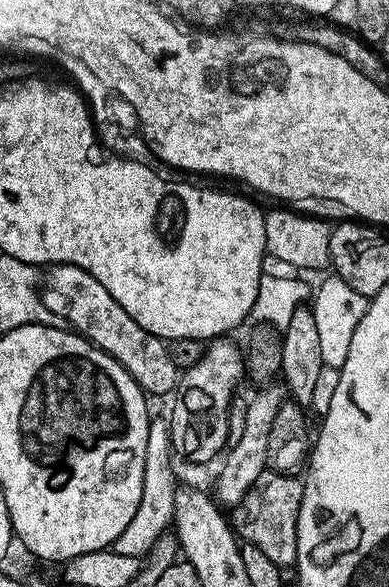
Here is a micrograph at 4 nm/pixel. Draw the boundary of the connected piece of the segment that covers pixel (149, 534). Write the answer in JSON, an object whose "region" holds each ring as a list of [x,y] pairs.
{"region":[[[153,416],[149,425],[148,453],[144,461],[144,489],[140,493],[140,506],[136,508],[132,521],[128,521],[124,533],[116,537],[112,548],[116,553],[129,557],[149,556],[152,545],[156,545],[159,537],[171,530],[176,493],[180,488],[177,482],[174,483],[173,461],[175,462],[170,445],[169,420],[165,416]]]}

